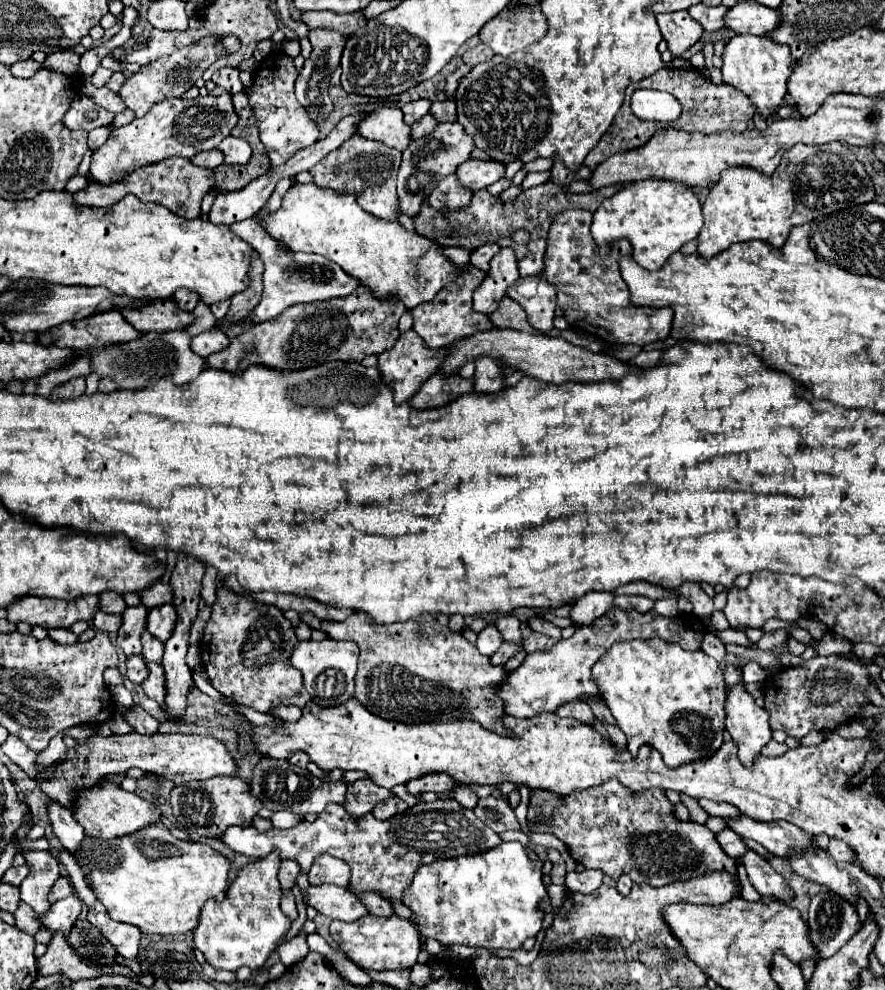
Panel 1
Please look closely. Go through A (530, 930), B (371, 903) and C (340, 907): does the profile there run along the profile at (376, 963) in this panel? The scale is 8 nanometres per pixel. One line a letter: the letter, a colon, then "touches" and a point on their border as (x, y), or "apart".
A: touches (414, 927)
B: touches (380, 915)
C: touches (349, 921)

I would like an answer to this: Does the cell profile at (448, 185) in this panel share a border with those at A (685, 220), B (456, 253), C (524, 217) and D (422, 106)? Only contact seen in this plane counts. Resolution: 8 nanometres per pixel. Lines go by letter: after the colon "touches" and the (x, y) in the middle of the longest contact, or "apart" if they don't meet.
A: apart
B: apart
C: touches (449, 207)
D: apart

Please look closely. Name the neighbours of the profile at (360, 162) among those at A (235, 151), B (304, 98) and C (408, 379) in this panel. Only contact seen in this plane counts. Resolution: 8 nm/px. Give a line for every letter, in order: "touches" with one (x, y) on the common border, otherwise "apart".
A: apart
B: apart
C: apart

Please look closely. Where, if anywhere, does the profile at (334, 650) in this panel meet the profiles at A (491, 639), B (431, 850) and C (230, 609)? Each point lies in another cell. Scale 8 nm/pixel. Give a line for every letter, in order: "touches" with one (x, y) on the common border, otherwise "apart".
A: apart
B: apart
C: touches (300, 672)

